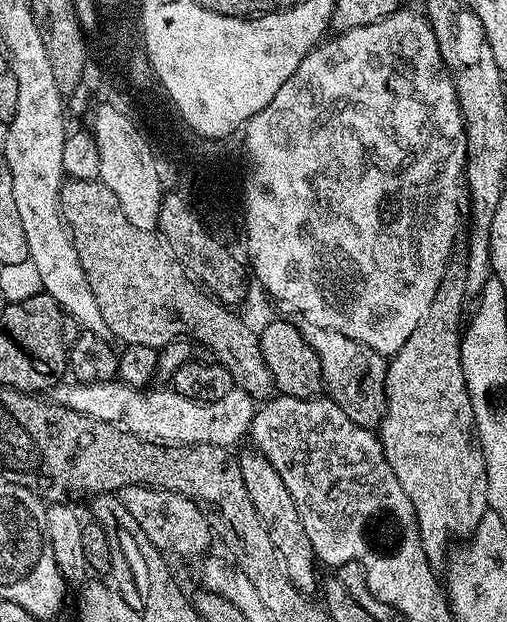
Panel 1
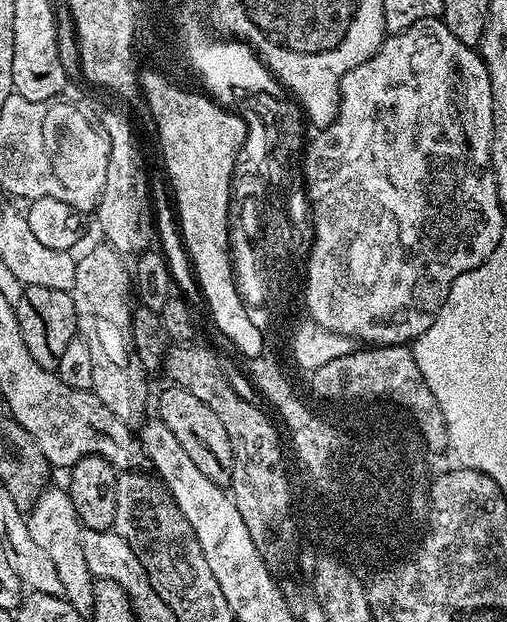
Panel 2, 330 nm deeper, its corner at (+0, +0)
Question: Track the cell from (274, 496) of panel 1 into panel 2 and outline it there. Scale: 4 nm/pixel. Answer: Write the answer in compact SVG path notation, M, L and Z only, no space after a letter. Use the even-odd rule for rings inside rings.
M168 386L168 389L160 396L160 416L159 423L170 426L174 433L174 438L182 442L182 450L186 450L186 455L210 478L210 482L221 486L228 486L232 483L232 467L234 466L234 454L230 446L230 434L226 434L222 422L218 419L218 414L202 402L202 398L194 398L190 390Z

